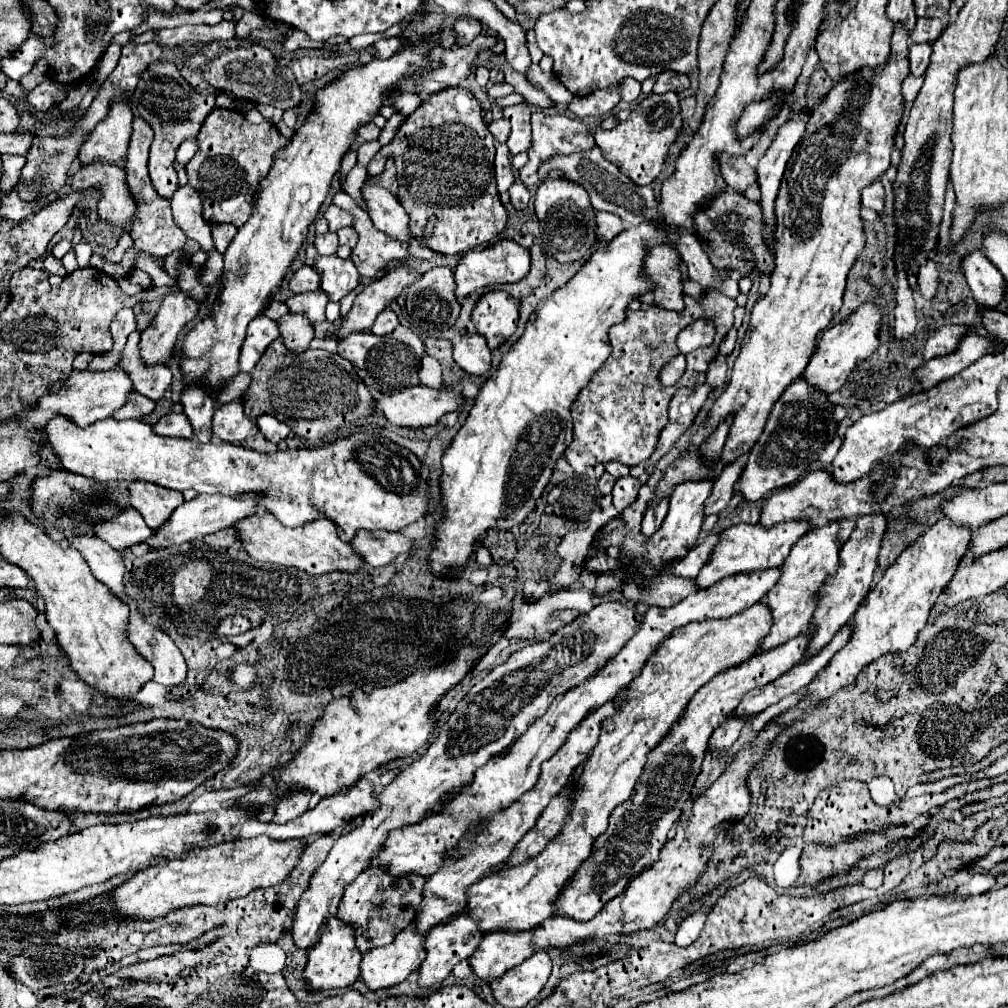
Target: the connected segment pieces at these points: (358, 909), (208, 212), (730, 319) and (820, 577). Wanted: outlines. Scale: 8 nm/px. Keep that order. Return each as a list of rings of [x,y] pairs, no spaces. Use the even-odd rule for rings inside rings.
[[[364,869],[356,881],[344,889],[344,897],[338,907],[338,919],[356,929],[356,949],[364,955],[374,947],[382,947],[394,941],[394,937],[406,929],[416,913],[418,903],[422,901],[424,877],[420,875],[402,875],[392,877],[384,869]]]
[[[216,107],[208,121],[204,121],[204,129],[198,133],[198,151],[188,161],[186,173],[188,183],[200,193],[204,203],[204,219],[208,223],[232,223],[242,227],[254,209],[254,199],[258,191],[258,181],[262,181],[274,161],[276,151],[280,151],[288,139],[280,135],[274,123],[254,125],[244,119],[240,111],[220,109]]]
[[[706,289],[702,299],[694,299],[688,295],[688,309],[684,309],[682,315],[654,305],[646,311],[626,309],[626,319],[610,327],[610,357],[594,373],[590,383],[578,393],[578,399],[570,407],[574,421],[574,439],[564,455],[576,473],[582,475],[586,473],[586,467],[608,461],[620,461],[628,467],[634,467],[638,463],[644,463],[654,453],[658,435],[668,423],[668,403],[674,391],[678,387],[694,387],[706,381],[706,369],[710,361],[718,355],[718,345],[722,343],[724,335],[734,325],[734,309],[736,301],[714,289]],[[706,303],[712,303],[712,313],[706,313]],[[700,317],[710,317],[714,321],[714,343],[686,355],[686,371],[678,385],[660,385],[660,369],[666,361],[680,355],[680,349],[676,347],[676,335]]]
[[[832,521],[826,527],[818,527],[812,533],[804,535],[792,547],[784,565],[780,565],[782,575],[762,601],[764,605],[768,605],[770,613],[772,613],[772,629],[770,629],[768,637],[764,637],[764,641],[760,643],[758,651],[764,653],[778,645],[784,645],[784,641],[790,641],[792,637],[796,637],[808,629],[812,613],[816,609],[814,593],[824,585],[824,579],[828,575],[834,575],[838,571],[838,551],[840,551],[838,539],[836,539],[838,529],[840,529],[840,525],[836,521]]]

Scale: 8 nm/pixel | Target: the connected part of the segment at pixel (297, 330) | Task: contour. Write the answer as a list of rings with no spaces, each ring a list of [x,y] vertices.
[[[288,313],[278,319],[278,325],[280,325],[280,335],[290,353],[306,351],[310,341],[314,339],[314,327],[308,321],[308,317]]]

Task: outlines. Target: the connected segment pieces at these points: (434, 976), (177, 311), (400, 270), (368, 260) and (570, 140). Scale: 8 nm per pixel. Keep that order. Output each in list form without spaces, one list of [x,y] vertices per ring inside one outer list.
[[[460,913],[460,915],[454,915],[450,919],[444,919],[440,925],[432,927],[426,933],[426,943],[424,943],[426,959],[420,965],[420,969],[418,969],[418,985],[430,987],[434,983],[444,981],[458,961],[468,959],[474,953],[474,949],[476,949],[476,945],[480,945],[482,937],[484,935],[476,929],[476,923],[466,913]]]
[[[182,291],[168,293],[162,299],[160,311],[150,329],[140,335],[140,359],[148,365],[168,363],[174,353],[174,343],[188,321],[198,313],[198,303]]]
[[[398,265],[390,269],[380,279],[368,283],[354,299],[354,305],[346,319],[342,321],[338,335],[350,335],[350,333],[362,333],[368,331],[376,319],[376,315],[390,305],[392,299],[396,299],[404,287],[412,285],[416,281],[416,271],[408,265]]]
[[[338,191],[332,197],[332,203],[338,205],[340,209],[348,211],[354,217],[354,229],[358,231],[358,243],[352,247],[350,259],[354,261],[354,265],[362,277],[372,279],[390,261],[394,261],[394,259],[404,261],[408,257],[408,245],[378,231],[372,225],[368,213],[364,209],[360,209],[348,193]]]
[[[534,111],[532,113],[532,147],[528,149],[528,163],[518,171],[520,173],[520,181],[526,187],[538,185],[538,167],[548,161],[554,155],[570,155],[570,153],[578,153],[578,151],[588,151],[594,147],[594,135],[592,131],[580,121],[580,119],[570,119],[564,113],[556,113],[556,115],[544,115],[542,111]]]

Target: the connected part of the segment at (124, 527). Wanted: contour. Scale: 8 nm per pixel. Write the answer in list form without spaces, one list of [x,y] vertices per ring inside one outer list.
[[[124,507],[116,517],[102,519],[100,523],[94,523],[94,535],[104,539],[112,549],[124,551],[136,543],[146,541],[154,535],[154,529],[150,529],[140,513],[132,507]]]

